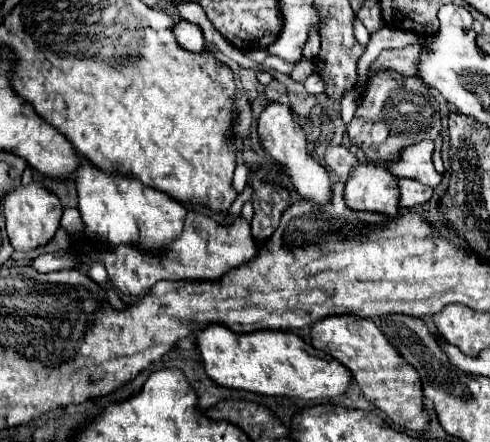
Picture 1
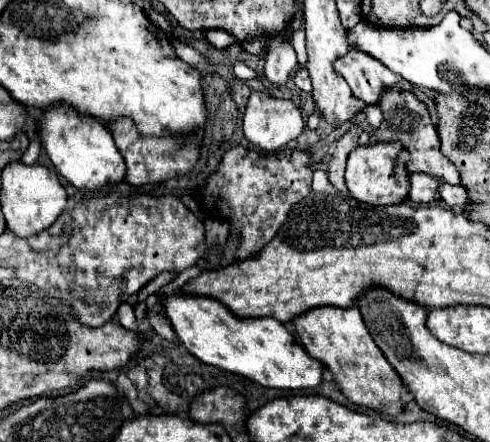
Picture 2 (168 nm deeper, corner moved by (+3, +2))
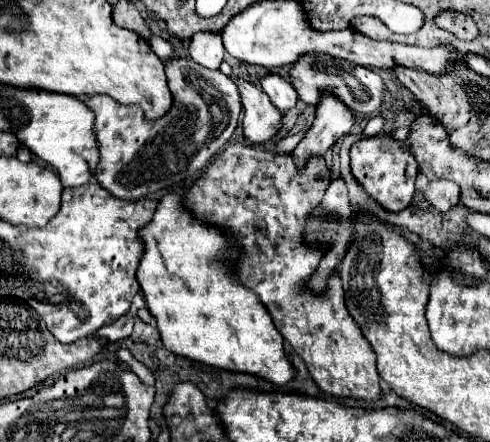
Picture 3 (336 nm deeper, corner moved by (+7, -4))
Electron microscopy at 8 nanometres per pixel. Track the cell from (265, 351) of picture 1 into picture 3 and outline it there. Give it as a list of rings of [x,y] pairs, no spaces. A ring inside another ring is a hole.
[[[168,193],[162,197],[152,221],[140,231],[140,237],[146,243],[146,251],[136,277],[144,291],[146,307],[154,315],[162,343],[168,351],[216,369],[256,375],[274,385],[286,385],[296,377],[296,369],[290,365],[282,347],[284,339],[276,331],[270,313],[266,311],[266,307],[262,307],[254,291],[242,287],[236,281],[234,269],[228,269],[234,267],[228,265],[228,261],[234,261],[236,257],[230,257],[230,251],[226,251],[226,235],[222,235],[216,227],[194,219],[182,207],[180,197]]]

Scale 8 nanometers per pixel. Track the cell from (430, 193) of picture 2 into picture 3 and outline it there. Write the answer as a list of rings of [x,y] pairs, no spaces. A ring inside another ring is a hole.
[[[436,179],[436,181],[432,181],[432,183],[422,191],[426,203],[428,203],[430,207],[436,207],[436,209],[442,211],[442,213],[450,211],[450,207],[454,207],[454,205],[460,203],[458,193],[460,193],[460,191],[458,191],[458,185],[452,183],[452,181],[448,181],[448,179]]]

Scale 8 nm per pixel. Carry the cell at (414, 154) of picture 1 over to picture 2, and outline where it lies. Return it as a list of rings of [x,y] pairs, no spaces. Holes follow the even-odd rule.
[[[440,183],[440,195],[442,195],[442,201],[450,209],[466,209],[472,203],[472,199],[470,199],[470,195],[464,187],[454,187],[454,185],[448,185],[448,183]]]

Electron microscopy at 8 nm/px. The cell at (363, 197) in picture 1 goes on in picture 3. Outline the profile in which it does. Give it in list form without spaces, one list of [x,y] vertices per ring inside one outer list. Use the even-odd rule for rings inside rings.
[[[376,135],[368,139],[360,139],[350,149],[350,167],[354,179],[362,185],[362,189],[386,211],[402,211],[410,205],[414,195],[414,181],[418,173],[418,163],[408,147],[400,141],[394,141],[388,135]]]

